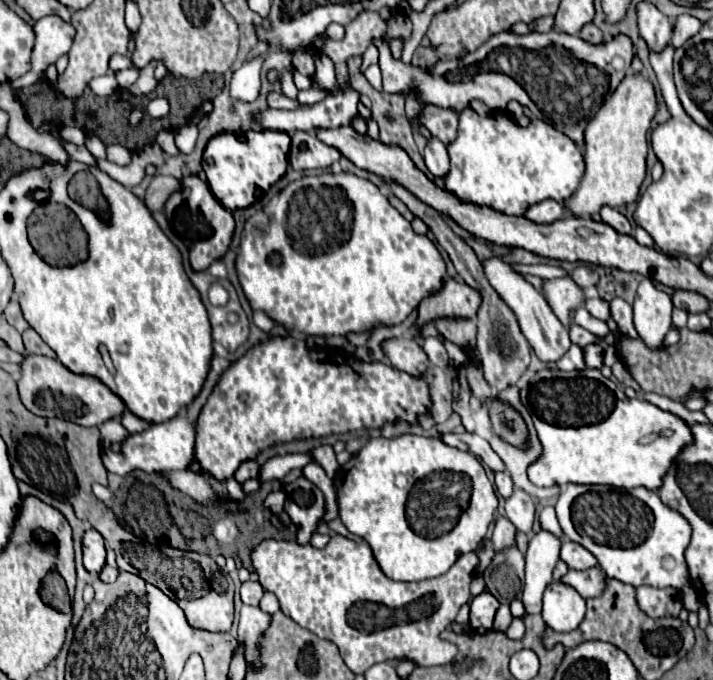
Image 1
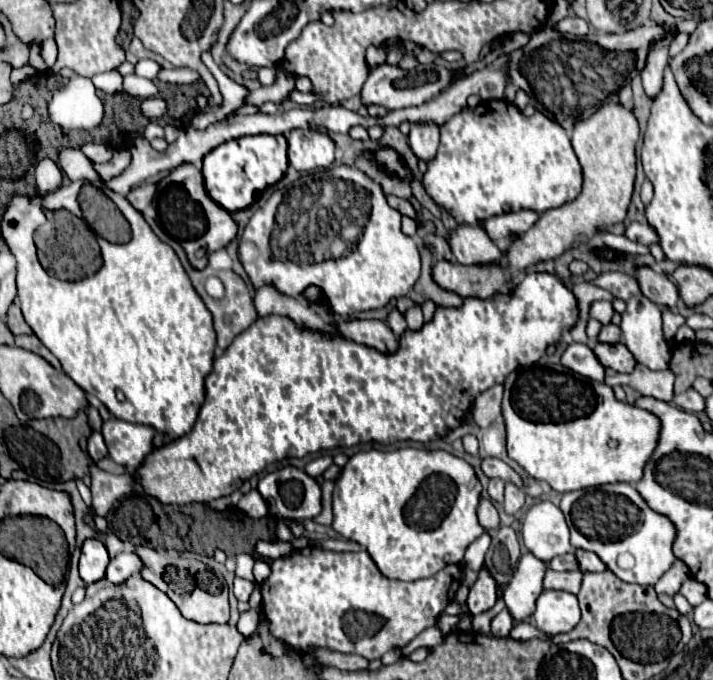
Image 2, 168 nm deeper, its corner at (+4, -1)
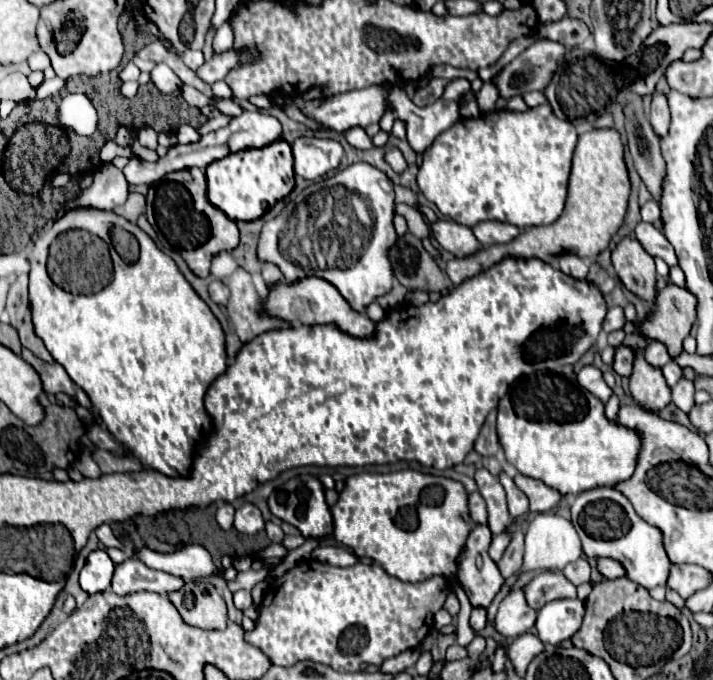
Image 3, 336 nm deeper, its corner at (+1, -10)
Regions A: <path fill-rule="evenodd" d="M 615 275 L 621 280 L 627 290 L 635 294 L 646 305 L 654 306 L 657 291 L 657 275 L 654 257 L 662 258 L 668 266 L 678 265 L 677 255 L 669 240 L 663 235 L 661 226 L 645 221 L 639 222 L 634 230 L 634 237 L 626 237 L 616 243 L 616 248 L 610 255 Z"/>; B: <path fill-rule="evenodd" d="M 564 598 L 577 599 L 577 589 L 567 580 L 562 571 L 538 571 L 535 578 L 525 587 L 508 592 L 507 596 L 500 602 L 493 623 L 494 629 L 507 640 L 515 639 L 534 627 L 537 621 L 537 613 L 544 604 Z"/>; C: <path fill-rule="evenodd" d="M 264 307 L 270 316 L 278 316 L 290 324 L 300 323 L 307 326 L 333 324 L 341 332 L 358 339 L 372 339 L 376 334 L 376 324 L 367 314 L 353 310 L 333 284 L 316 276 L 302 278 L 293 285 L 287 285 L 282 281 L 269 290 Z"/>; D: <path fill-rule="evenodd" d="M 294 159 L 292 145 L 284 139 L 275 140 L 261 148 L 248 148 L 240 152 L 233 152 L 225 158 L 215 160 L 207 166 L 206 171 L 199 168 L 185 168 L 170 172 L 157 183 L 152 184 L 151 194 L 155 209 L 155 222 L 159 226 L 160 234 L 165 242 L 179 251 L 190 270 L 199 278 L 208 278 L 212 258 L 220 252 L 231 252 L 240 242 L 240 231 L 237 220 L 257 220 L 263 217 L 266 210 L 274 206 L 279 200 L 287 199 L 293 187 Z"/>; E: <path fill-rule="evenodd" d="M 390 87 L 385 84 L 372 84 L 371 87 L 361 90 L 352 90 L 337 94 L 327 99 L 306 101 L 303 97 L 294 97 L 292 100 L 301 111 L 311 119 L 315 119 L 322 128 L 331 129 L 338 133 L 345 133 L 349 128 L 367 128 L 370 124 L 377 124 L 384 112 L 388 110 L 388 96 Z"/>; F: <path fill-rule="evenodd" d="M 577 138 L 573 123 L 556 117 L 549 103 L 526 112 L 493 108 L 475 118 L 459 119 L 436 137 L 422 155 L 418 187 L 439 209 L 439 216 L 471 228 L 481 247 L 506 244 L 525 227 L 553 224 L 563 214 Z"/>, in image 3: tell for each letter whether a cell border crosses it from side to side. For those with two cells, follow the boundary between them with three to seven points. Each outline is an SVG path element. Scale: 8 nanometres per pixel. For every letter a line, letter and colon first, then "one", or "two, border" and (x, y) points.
A: two, border (634, 237), (643, 248), (653, 257)
B: two, border (524, 587), (526, 601), (537, 611)
C: one
D: two, border (206, 171), (207, 198), (235, 222)
E: one
F: two, border (471, 228), (479, 221), (486, 220), (504, 221), (522, 228)

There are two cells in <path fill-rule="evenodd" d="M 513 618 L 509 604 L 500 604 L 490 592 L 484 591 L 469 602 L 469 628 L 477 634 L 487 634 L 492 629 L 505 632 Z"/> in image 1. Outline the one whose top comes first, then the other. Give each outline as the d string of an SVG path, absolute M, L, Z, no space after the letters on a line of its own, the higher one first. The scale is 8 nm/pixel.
M484 591L469 602L469 628L477 634L487 634L493 628L496 611L500 608L493 594Z
M500 604L500 608L498 608L494 617L493 630L505 632L509 628L513 618L509 604Z

